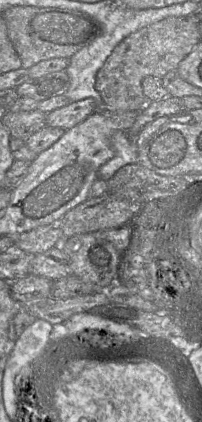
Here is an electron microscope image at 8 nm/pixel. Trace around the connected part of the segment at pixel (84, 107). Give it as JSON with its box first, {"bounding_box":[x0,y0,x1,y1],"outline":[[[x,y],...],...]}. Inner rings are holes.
{"bounding_box":[46,98,99,131],"outline":[[[92,98],[70,102],[64,107],[47,113],[46,125],[66,131],[84,121],[98,109],[99,105]]]}

